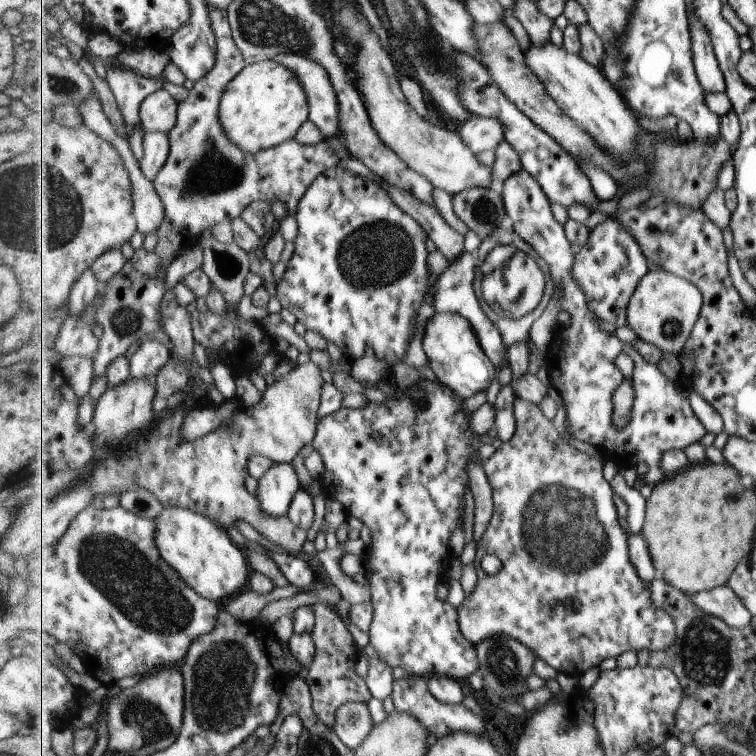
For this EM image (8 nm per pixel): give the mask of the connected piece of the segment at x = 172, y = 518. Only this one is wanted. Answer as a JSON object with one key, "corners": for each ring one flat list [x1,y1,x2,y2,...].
{"corners":[[181,506,164,508,156,523,155,542,162,557,201,596,217,604,245,588,249,580,249,564,240,546,233,544,225,527,211,517]]}

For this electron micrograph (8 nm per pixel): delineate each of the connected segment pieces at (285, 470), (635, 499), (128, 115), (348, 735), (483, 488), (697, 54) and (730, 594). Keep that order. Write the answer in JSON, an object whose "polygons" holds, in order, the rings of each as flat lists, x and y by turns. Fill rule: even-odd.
{"polygons":[[[276,463,258,480,256,496,263,512,273,518,281,518,288,514,291,502,301,488,299,476,291,463]],[[619,472,614,475,609,484,611,484,613,492,620,496,628,507,625,518,627,522,626,532,629,536,642,532,643,524,645,524,645,504,647,504,645,497,641,496,638,488,630,487,625,482,625,476]],[[109,67,106,80,113,90,116,102,127,124,128,135,141,125,140,109,143,102,153,92,163,89,165,79,167,79,165,74,159,79,149,79,132,69]],[[347,702,337,710,334,731,353,751,367,740,375,726,367,705,365,702]],[[471,462,469,468,470,490,475,504,473,540,478,546,482,536,485,536,491,520,493,520,493,490,489,482,483,462]],[[693,12,690,20,692,44,694,49,694,64,699,82,707,92,726,92,727,83,721,64,715,54,711,34,705,24,699,20,699,14]],[[728,584,690,597,701,610,725,620,733,628,745,628,751,624,751,611]]]}

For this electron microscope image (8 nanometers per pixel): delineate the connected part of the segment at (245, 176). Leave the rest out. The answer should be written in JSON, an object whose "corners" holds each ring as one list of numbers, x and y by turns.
{"corners":[[210,8,210,18,218,43,217,63,179,104,177,127,168,134,170,156,153,183,165,210,155,249,165,278,173,260,186,247,195,246,205,230,213,232,218,225,233,224,251,203,280,201,289,206,291,214,297,214,298,204,307,189,319,176,339,164,333,146,325,141,305,145,295,138,266,151,245,153,230,140,220,118,222,96,248,64,232,36,228,12]]}

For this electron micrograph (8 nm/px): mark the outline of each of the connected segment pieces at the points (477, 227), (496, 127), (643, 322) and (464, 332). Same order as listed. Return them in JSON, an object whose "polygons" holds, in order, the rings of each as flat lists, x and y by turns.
{"polygons":[[[471,188,455,195,457,216,482,240,508,223,504,198,494,188]],[[474,115,458,127,463,142,474,151,496,150,505,141,505,126,495,117]],[[658,268,649,271,635,291,628,308,628,325,636,336,669,354,681,354,698,320,702,318,704,296,689,279]],[[435,312,425,322,425,334,422,348,429,360,429,369,449,386,455,394,468,399,481,390,487,390,495,378,495,365,483,350,474,326,459,313]]]}

